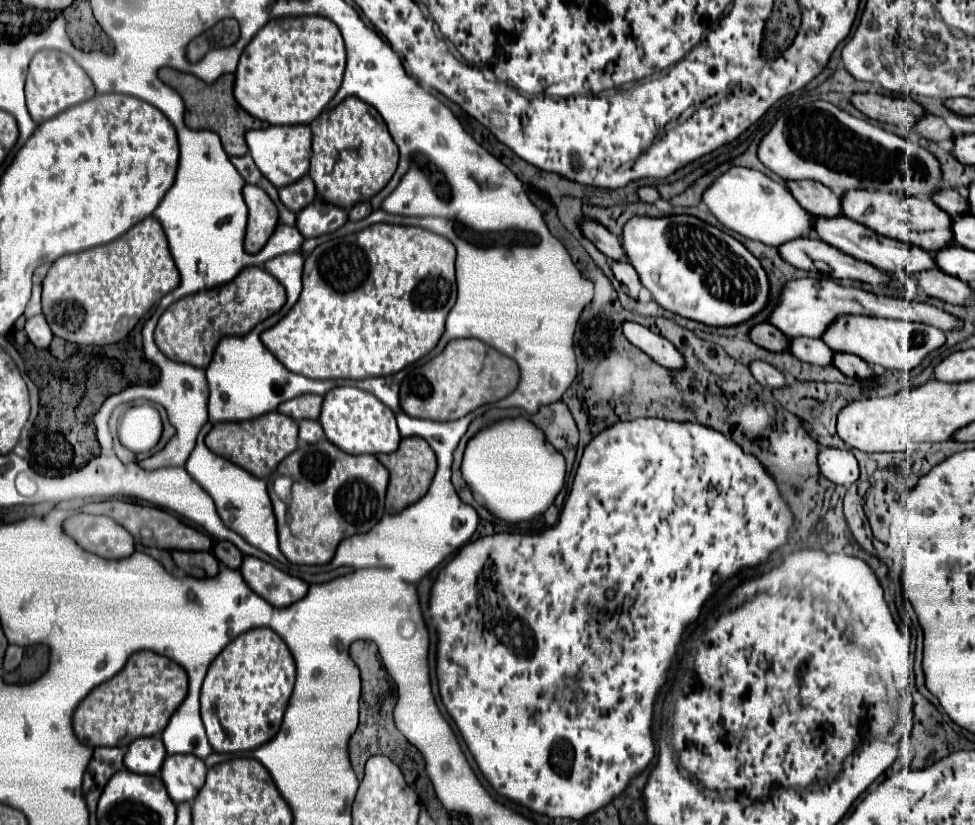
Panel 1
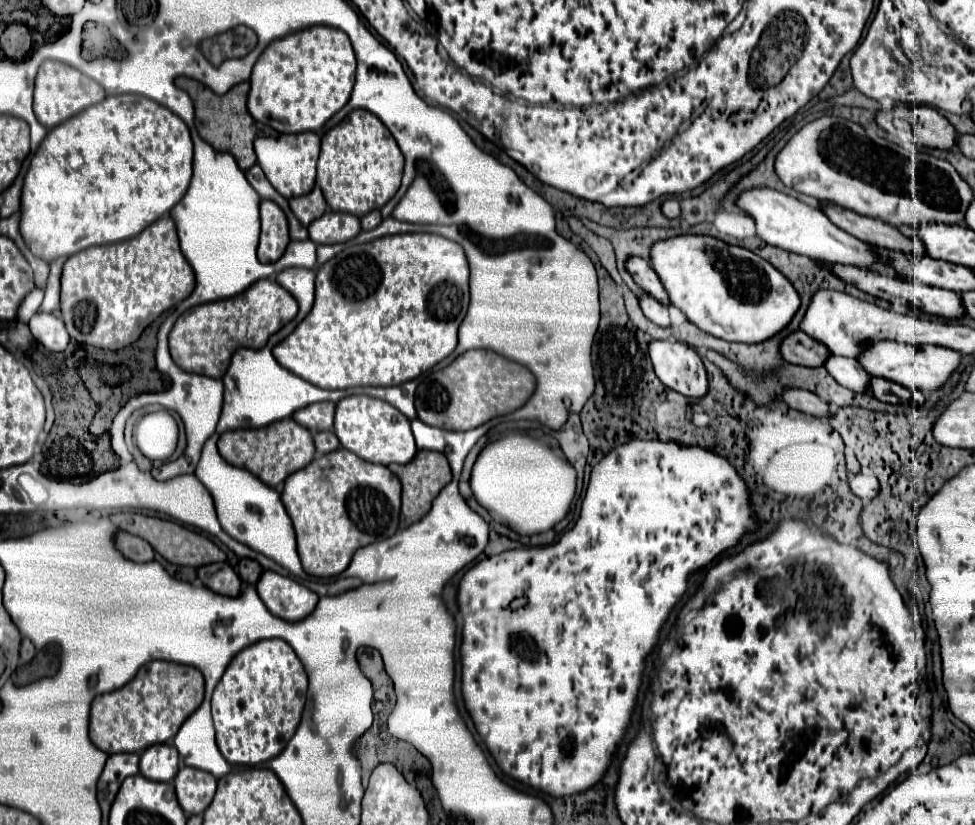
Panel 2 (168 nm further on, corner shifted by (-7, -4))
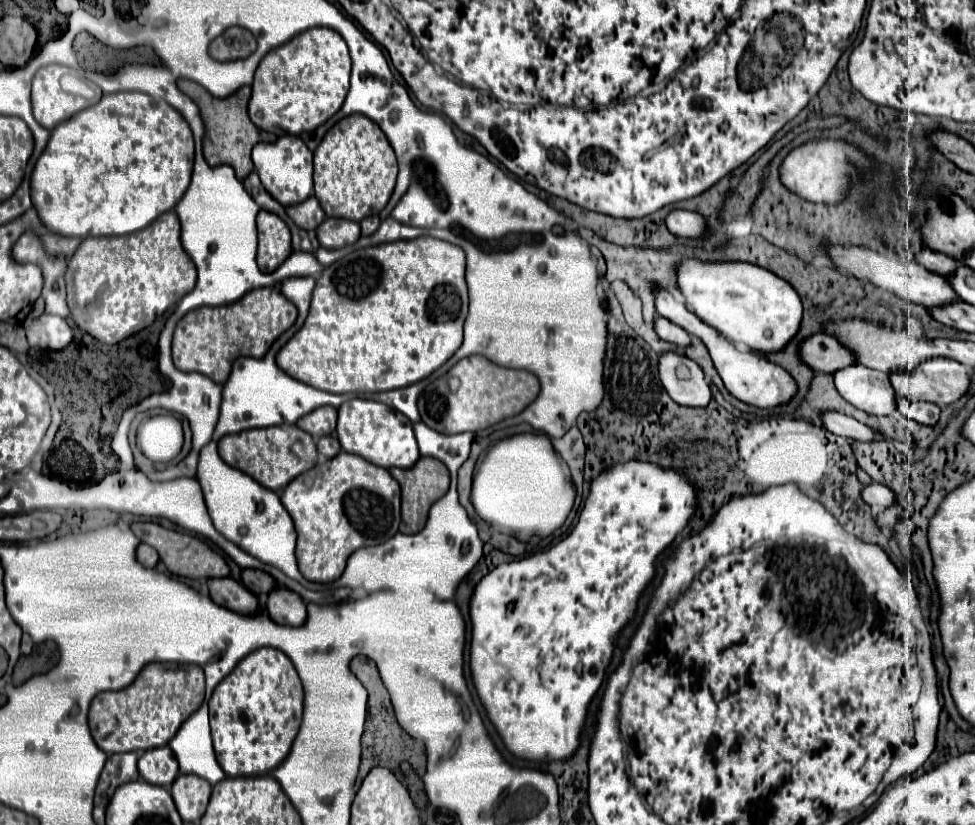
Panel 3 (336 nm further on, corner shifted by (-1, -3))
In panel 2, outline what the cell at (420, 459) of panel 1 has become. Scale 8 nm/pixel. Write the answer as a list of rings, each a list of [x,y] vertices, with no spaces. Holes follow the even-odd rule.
[[[419,451],[415,459],[407,465],[389,465],[389,469],[399,477],[403,485],[403,507],[401,507],[401,527],[409,527],[415,521],[419,521],[423,515],[429,513],[433,499],[439,495],[439,491],[451,481],[451,467],[449,461],[443,457],[443,453],[435,451]]]

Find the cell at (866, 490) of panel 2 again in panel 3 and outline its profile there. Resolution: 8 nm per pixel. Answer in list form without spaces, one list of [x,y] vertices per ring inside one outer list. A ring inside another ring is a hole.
[[[873,482],[873,484],[869,484],[869,486],[863,486],[861,498],[863,498],[863,502],[867,502],[875,512],[877,512],[877,510],[883,510],[883,508],[887,508],[887,506],[891,506],[891,504],[895,502],[895,494],[893,494],[887,486],[883,486],[883,484],[879,484],[879,482]]]

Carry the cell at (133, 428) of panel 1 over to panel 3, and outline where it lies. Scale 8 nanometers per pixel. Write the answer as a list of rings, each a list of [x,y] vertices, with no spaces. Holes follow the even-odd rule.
[[[149,416],[137,428],[137,446],[153,462],[169,462],[183,448],[181,422],[173,416]]]

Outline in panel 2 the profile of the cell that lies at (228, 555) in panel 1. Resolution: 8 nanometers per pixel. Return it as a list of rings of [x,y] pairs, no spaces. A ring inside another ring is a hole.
[[[241,559],[239,561],[239,577],[247,585],[255,585],[263,573],[263,567],[253,559]]]

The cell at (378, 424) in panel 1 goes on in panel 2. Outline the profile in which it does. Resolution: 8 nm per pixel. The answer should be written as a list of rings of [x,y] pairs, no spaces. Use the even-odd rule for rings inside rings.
[[[351,395],[337,403],[335,433],[345,449],[353,451],[361,459],[367,459],[369,463],[405,465],[417,453],[417,445],[415,445],[413,431],[411,431],[411,421],[387,401],[367,397],[367,395]]]

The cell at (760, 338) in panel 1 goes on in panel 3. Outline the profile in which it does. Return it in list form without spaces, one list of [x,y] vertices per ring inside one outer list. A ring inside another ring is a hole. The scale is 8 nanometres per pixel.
[[[813,334],[799,344],[799,358],[805,362],[813,372],[837,372],[845,366],[855,364],[853,354],[845,350],[835,338],[827,334]]]

